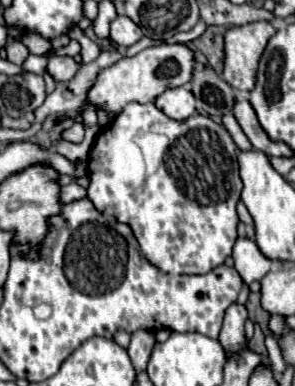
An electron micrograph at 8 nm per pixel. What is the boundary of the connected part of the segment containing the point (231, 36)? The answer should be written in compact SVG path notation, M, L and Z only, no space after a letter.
M255 21L239 27L231 27L225 33L225 71L223 79L243 91L255 87L257 65L267 47L267 41L275 35L275 27L267 21Z

